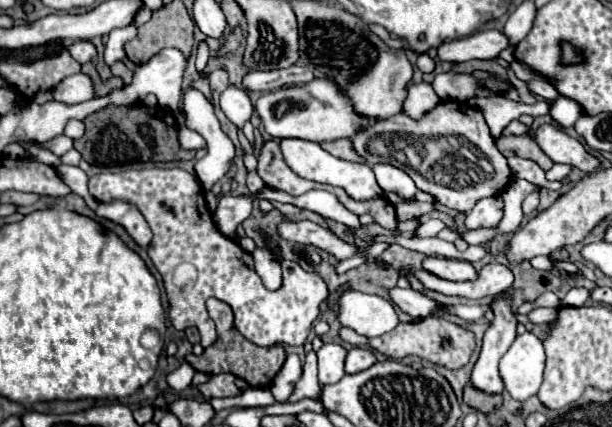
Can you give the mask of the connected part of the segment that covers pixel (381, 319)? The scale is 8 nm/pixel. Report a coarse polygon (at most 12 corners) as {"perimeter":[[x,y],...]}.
{"perimeter":[[343,291],[339,321],[365,337],[399,325],[391,301]]}

